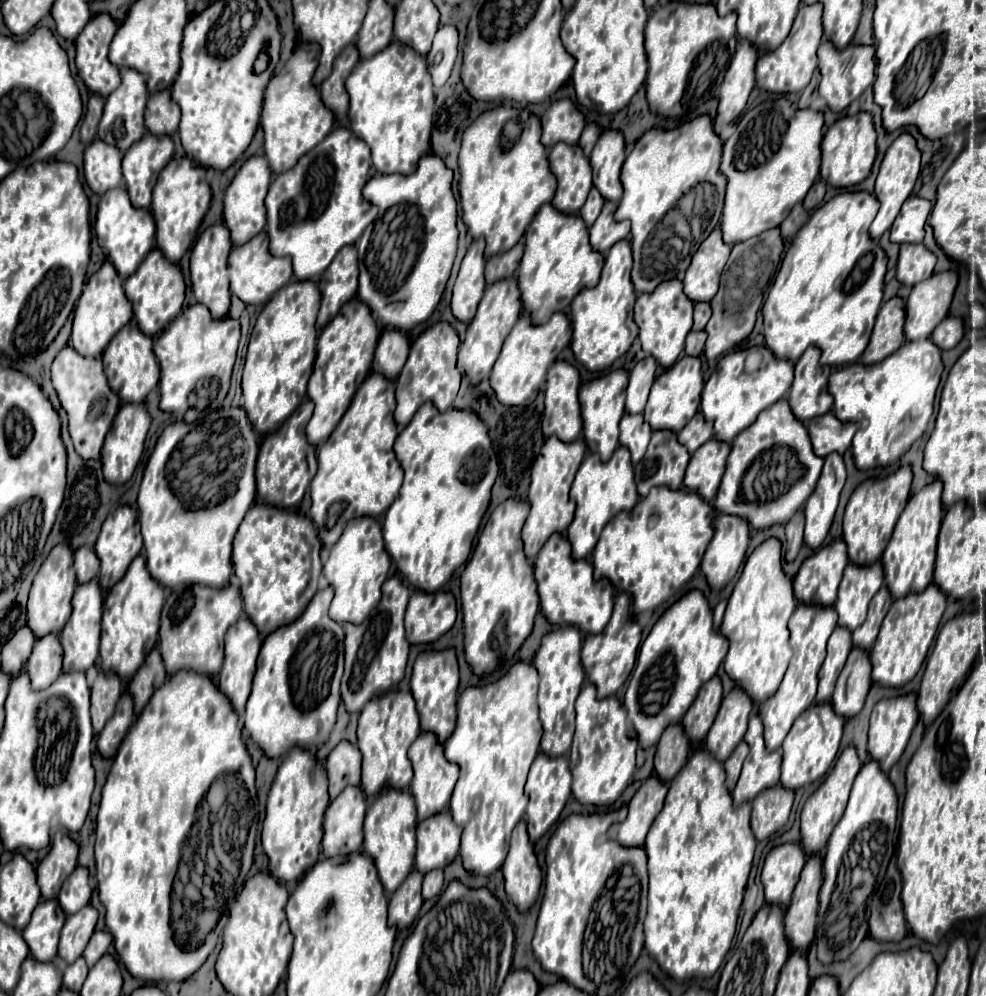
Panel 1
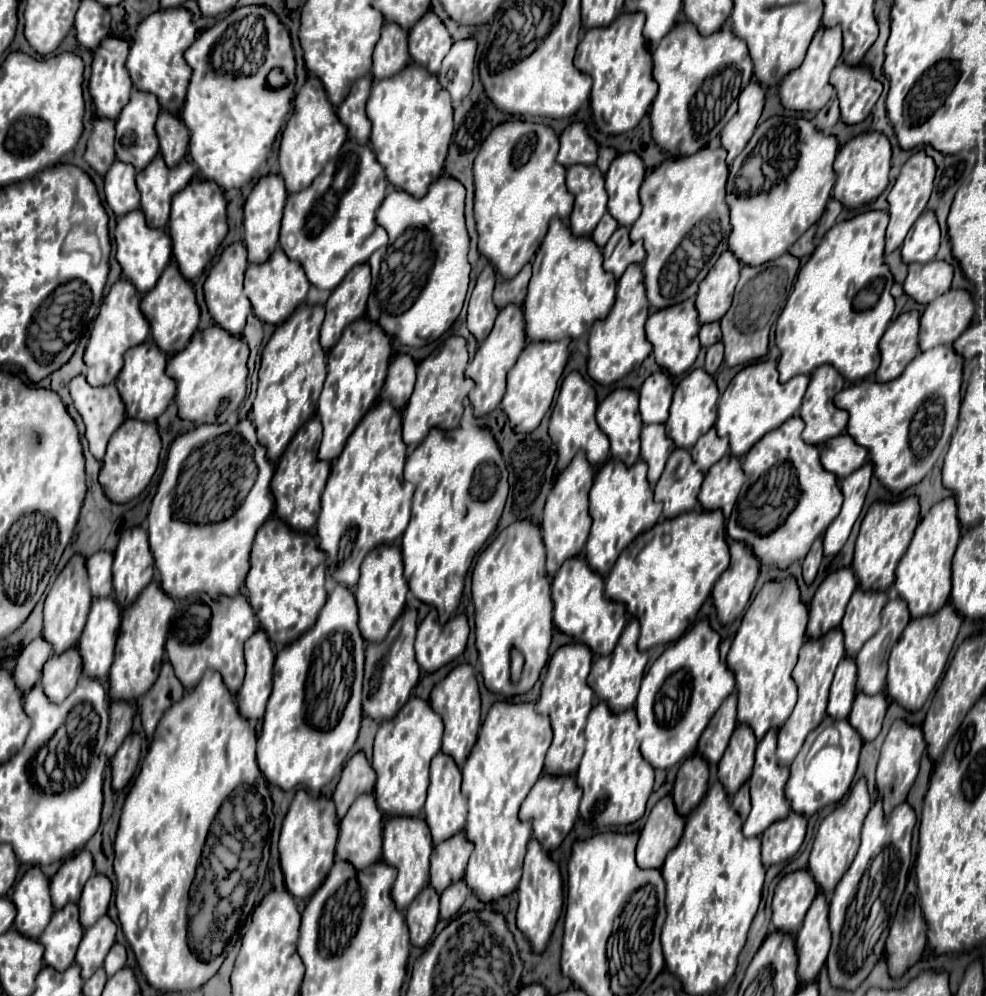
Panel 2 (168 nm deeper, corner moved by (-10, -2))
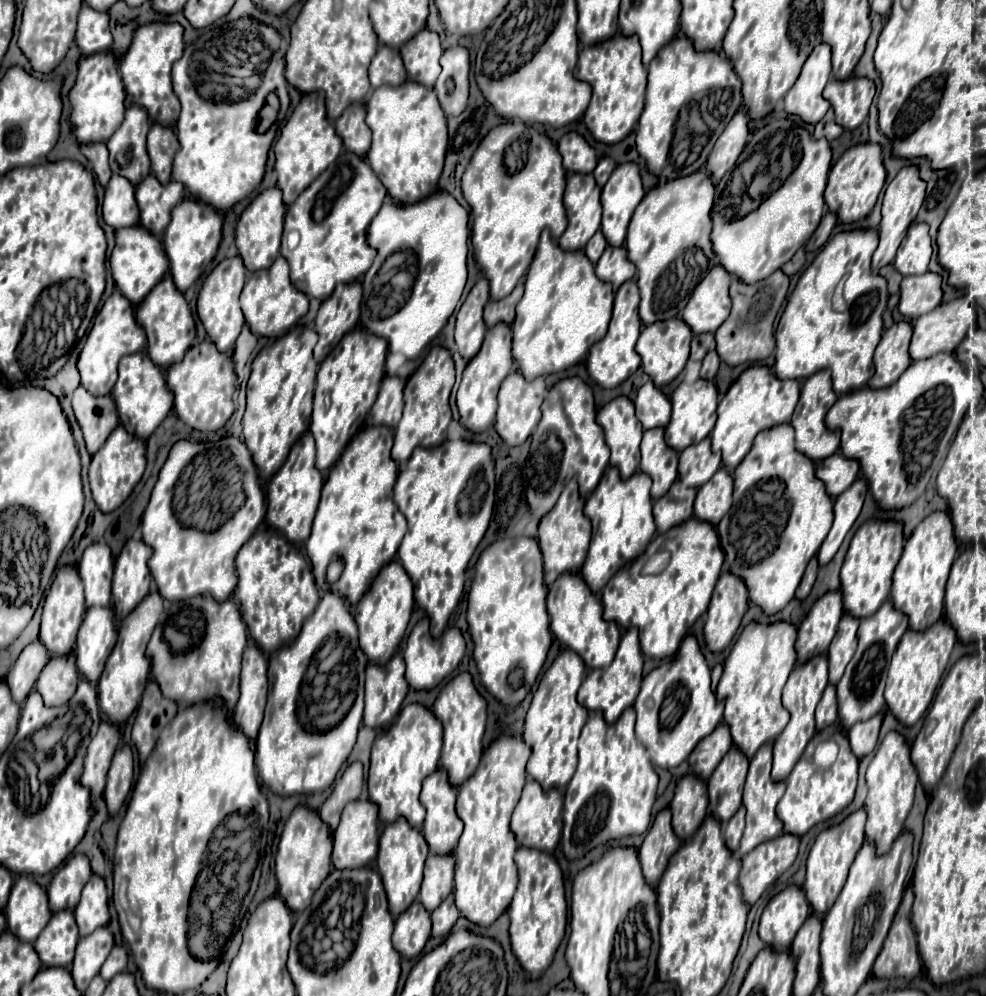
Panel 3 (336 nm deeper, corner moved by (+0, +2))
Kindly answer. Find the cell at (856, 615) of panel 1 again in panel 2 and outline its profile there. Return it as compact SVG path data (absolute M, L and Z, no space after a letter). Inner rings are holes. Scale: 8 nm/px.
M862 588L854 590L854 596L848 602L846 614L842 618L842 632L844 632L844 646L846 654L854 656L864 642L874 636L880 626L882 608L888 600L886 592L862 592Z

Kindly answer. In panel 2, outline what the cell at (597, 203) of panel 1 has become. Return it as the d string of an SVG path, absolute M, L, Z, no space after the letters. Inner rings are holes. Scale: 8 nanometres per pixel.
M606 212L606 216L602 216L602 220L598 222L598 226L596 226L594 232L592 232L594 242L602 248L602 246L608 242L608 238L612 236L612 232L616 230L616 226L618 226L618 222L610 216L610 212Z

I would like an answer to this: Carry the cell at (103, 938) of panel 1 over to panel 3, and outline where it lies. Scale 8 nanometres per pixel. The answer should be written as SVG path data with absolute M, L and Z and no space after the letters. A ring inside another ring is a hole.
M114 946L114 950L110 952L110 956L106 958L106 962L100 970L100 976L104 980L112 980L112 976L126 970L126 964L128 964L128 948L126 946Z

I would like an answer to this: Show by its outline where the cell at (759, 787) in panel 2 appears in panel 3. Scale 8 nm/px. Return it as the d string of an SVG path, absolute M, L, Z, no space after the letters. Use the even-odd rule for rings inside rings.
M772 742L764 744L764 748L760 748L756 752L756 756L750 762L750 770L748 770L748 780L744 786L744 806L746 806L746 830L742 836L742 844L740 844L740 856L746 856L748 852L752 852L752 848L756 848L762 842L774 840L776 836L782 834L782 822L776 816L776 804L780 802L780 798L784 796L786 784L784 782L774 782L770 778L770 770L772 770Z

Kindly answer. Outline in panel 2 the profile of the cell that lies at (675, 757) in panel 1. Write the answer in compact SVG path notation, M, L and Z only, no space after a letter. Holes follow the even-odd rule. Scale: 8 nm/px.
M692 754L688 760L682 762L676 774L672 798L682 816L690 814L690 810L702 800L706 788L708 788L708 764L702 760L700 754Z

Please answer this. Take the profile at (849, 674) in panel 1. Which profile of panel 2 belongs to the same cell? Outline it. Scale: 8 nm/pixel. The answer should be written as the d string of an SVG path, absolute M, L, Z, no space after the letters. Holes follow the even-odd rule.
M856 692L848 722L860 734L862 740L874 740L878 736L886 706L888 706L888 698L884 692L878 692L874 696Z

